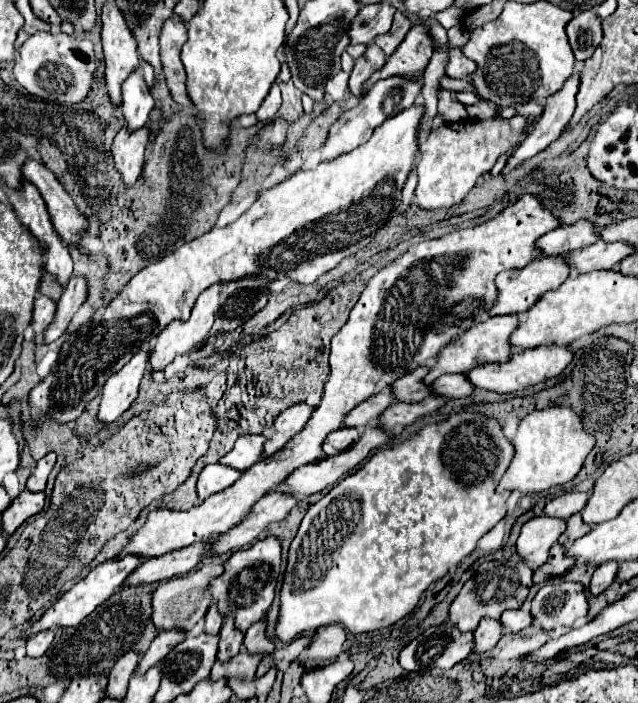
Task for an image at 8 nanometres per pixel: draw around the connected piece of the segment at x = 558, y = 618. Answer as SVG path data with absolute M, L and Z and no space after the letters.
M580 582L548 584L538 590L532 600L534 624L542 630L554 630L558 626L572 628L576 620L586 618L588 598Z

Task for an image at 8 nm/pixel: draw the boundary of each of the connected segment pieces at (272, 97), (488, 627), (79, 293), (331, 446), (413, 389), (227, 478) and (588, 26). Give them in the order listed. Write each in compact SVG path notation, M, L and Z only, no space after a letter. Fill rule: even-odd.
M274 84L272 88L270 88L270 92L268 92L268 96L264 98L264 102L262 102L262 106L258 108L258 112L256 112L256 116L258 116L258 120L260 122L264 122L264 120L270 120L276 112L278 112L278 108L280 108L280 104L282 104L282 96L280 96L280 88Z
M482 618L480 626L474 630L474 648L476 652L486 652L496 646L502 636L502 622L492 618Z
M78 276L70 278L66 290L62 292L62 296L58 300L56 318L54 318L54 322L44 332L42 344L52 344L54 340L58 340L66 332L72 314L84 304L86 294L88 294L88 282L86 282L86 278L78 278Z
M338 428L334 432L330 432L330 436L326 436L326 440L322 442L322 452L326 456L334 456L344 452L346 448L350 448L356 440L358 440L358 430L356 428Z
M416 368L414 372L408 372L406 376L398 378L394 386L390 386L398 402L418 402L428 396L426 384L422 382L424 372L426 368Z
M208 464L202 468L198 482L196 482L196 492L198 492L198 500L204 500L228 486L232 486L238 478L242 476L240 470L222 466L222 464Z
M594 10L580 12L570 20L570 24L566 24L566 34L576 60L584 62L592 56L592 52L602 40L600 18L596 16Z

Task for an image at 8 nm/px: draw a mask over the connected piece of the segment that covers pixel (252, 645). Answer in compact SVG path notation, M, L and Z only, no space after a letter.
M266 618L258 620L256 624L252 624L252 626L246 630L244 648L246 648L248 652L258 652L258 654L262 654L262 656L274 650L274 640L266 636Z

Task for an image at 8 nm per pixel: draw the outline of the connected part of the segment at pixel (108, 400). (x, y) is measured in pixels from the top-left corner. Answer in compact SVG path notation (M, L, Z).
M140 350L122 370L110 376L110 380L104 386L100 408L96 414L96 420L100 424L116 422L130 408L130 404L138 396L138 386L146 370L146 364L148 364L148 352Z

